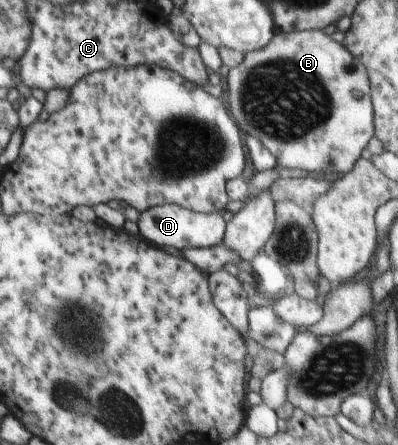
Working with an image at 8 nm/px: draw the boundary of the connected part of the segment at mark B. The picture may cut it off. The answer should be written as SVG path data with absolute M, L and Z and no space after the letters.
M278 30L270 39L270 42L263 49L255 50L244 54L242 62L236 67L230 67L228 72L228 96L230 104L230 112L234 116L234 122L244 130L247 135L258 138L276 159L276 166L280 168L300 168L308 172L337 172L338 174L347 173L352 170L356 161L362 156L362 150L368 146L370 138L375 135L373 123L373 104L371 101L371 90L369 78L366 76L366 70L362 63L346 50L342 44L334 41L330 35L324 31L292 31L285 33Z

